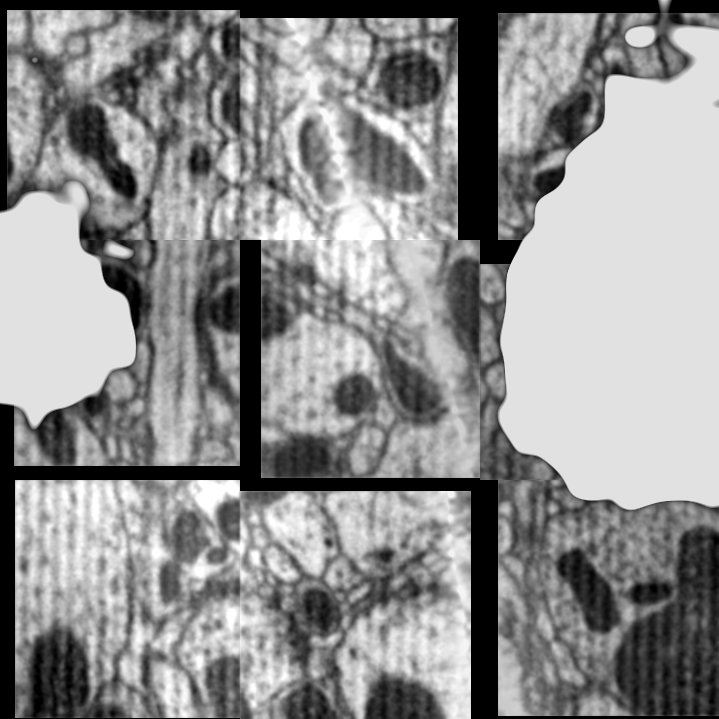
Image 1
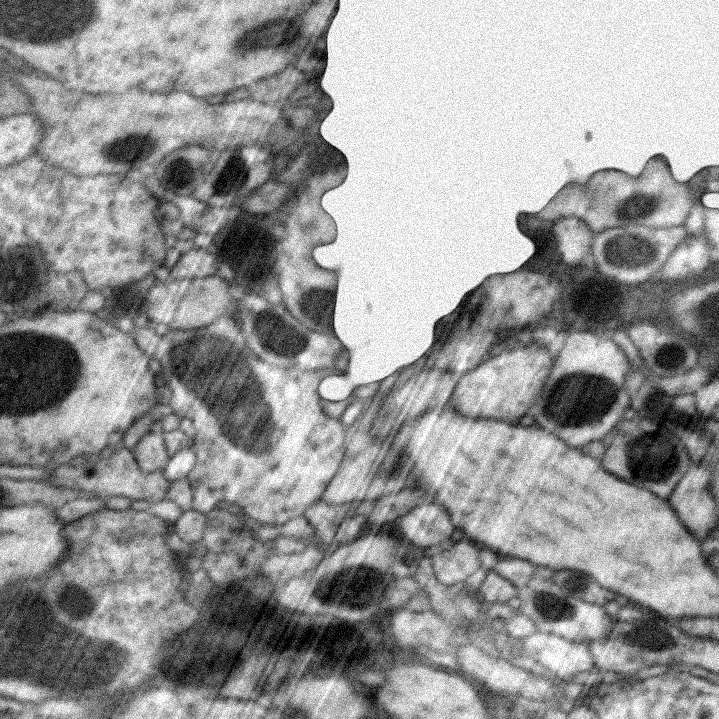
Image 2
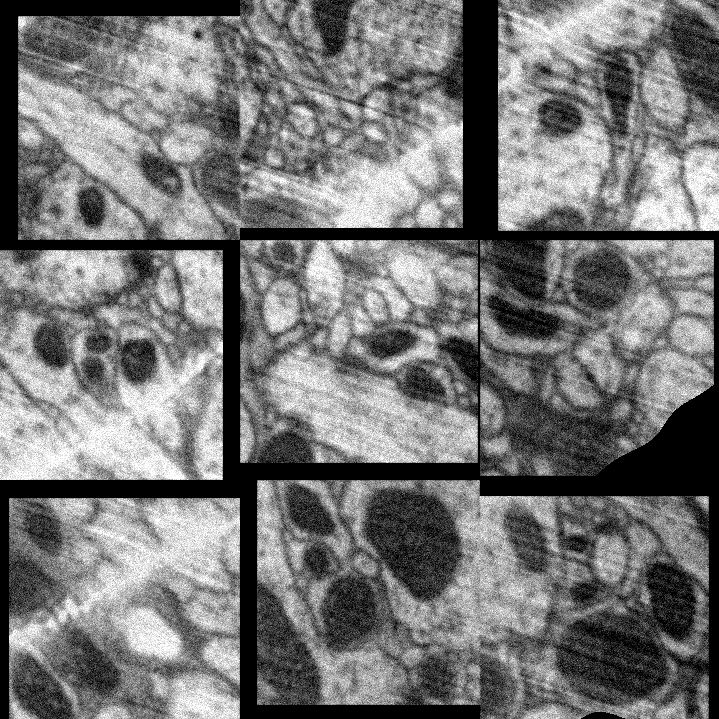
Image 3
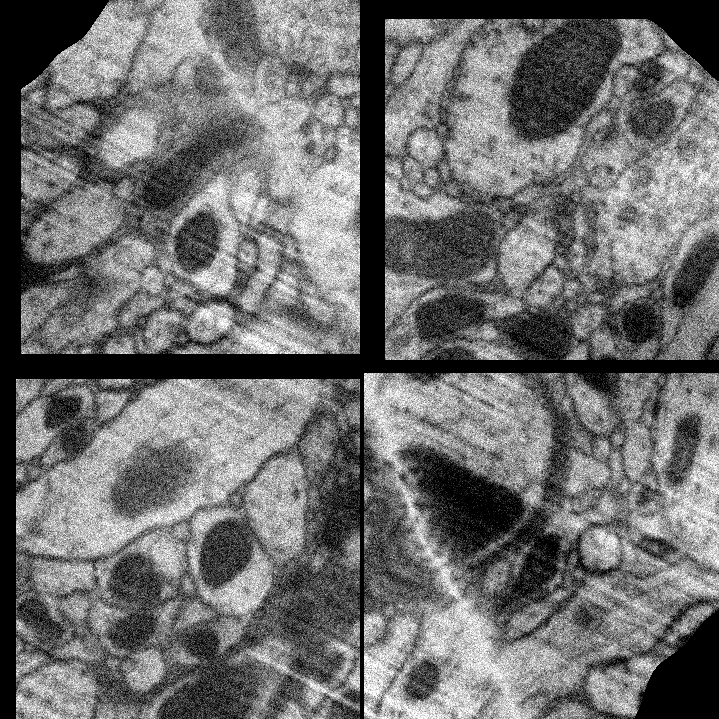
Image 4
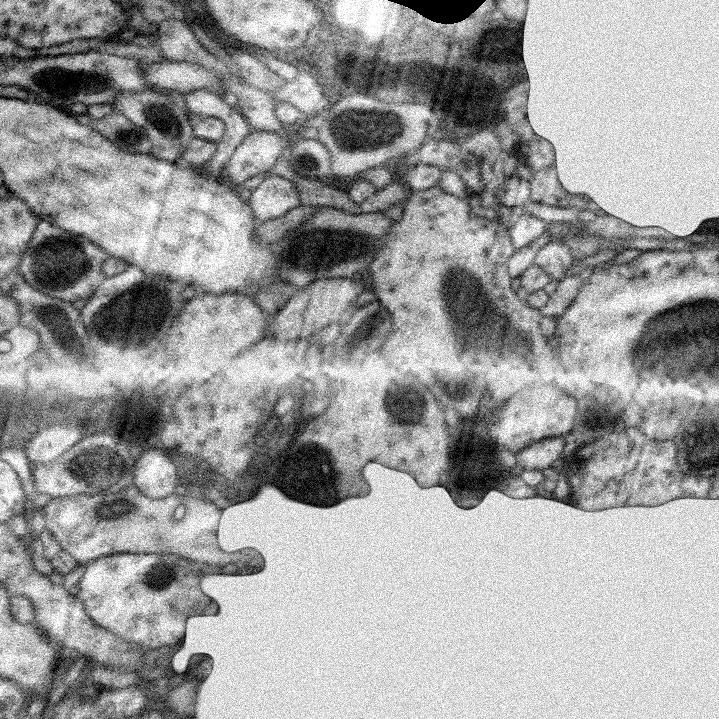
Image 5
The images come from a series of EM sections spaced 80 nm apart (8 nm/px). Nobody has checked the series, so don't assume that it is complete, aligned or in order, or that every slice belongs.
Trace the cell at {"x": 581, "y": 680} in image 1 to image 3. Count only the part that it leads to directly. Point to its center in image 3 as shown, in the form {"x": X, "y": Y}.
{"x": 276, "y": 4}

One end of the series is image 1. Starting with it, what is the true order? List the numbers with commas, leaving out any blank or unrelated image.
1, 3, 5, 2, 4

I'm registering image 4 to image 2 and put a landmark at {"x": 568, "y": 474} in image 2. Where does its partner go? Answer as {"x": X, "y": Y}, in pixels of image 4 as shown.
{"x": 168, "y": 497}

